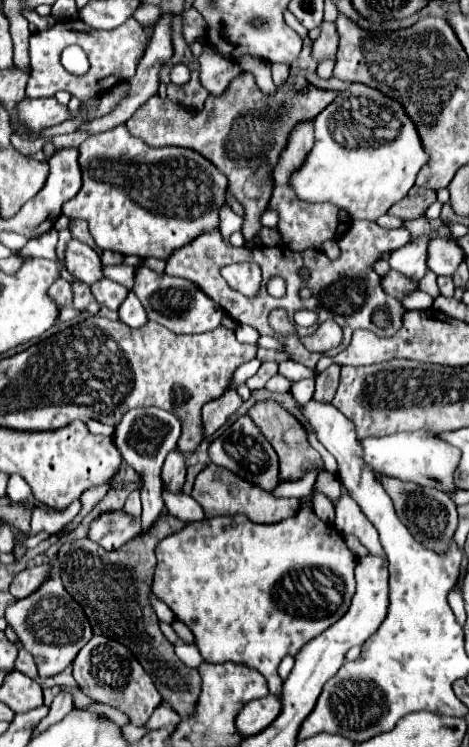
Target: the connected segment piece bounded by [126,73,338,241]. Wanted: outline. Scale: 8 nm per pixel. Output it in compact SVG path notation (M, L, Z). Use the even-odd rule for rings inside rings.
M240 73L238 77L234 77L230 81L228 89L222 95L218 95L218 97L208 95L206 105L200 113L192 113L192 111L188 111L188 109L168 101L168 99L162 101L158 95L154 95L154 97L150 97L150 101L146 101L138 109L138 113L134 113L134 117L130 117L130 121L126 121L126 127L128 127L130 135L140 137L142 141L146 141L152 147L186 147L186 149L192 149L192 151L200 153L216 169L220 169L228 177L228 191L240 201L240 205L246 211L242 233L244 233L246 241L250 241L262 229L260 217L268 209L268 203L270 203L270 197L272 197L272 171L274 171L274 167L280 159L280 153L288 145L290 131L298 123L312 121L326 105L330 105L334 101L336 95L338 95L338 91L318 89L312 83L308 83L302 75L288 77L282 87L276 87L274 95L266 95L254 83L254 75Z

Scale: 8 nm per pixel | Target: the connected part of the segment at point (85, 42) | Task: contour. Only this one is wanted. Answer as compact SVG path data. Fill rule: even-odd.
M130 17L126 23L112 31L98 31L88 27L80 19L70 19L70 21L60 21L54 23L50 29L36 31L30 37L30 61L32 61L32 73L28 79L26 95L28 97L48 97L54 95L56 91L68 91L70 95L78 97L80 103L88 103L90 99L102 95L104 91L112 89L114 85L128 81L134 77L136 67L146 53L150 35L144 31L144 27ZM68 45L80 45L84 53L88 55L90 61L90 71L84 77L74 77L70 75L62 63L60 55Z

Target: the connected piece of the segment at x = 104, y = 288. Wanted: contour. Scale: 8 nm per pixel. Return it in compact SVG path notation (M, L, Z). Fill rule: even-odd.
M102 279L102 281L98 281L98 285L92 285L90 289L92 289L92 295L96 297L96 301L100 305L106 305L112 311L118 311L118 307L122 305L122 301L128 295L128 289L124 285L114 283L110 279Z

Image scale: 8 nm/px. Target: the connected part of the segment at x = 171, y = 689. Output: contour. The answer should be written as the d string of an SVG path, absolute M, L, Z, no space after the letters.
M164 515L150 529L146 529L142 535L136 535L116 551L106 551L104 547L100 547L90 539L64 543L58 551L60 577L64 589L74 597L78 605L82 605L94 633L108 635L114 637L116 641L122 641L122 645L126 645L134 655L138 655L138 661L142 661L146 673L150 673L150 677L156 681L164 701L172 705L172 709L182 719L194 715L202 691L200 687L202 679L196 669L184 665L176 657L174 645L162 635L158 627L158 619L148 595L150 595L152 573L156 565L154 559L156 545L164 537L184 529L186 525L188 523L182 519Z

